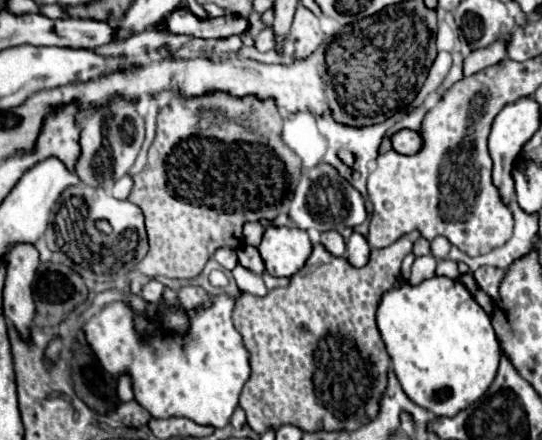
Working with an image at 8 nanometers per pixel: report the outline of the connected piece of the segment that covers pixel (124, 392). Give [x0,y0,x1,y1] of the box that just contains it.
[118,375,134,403]

